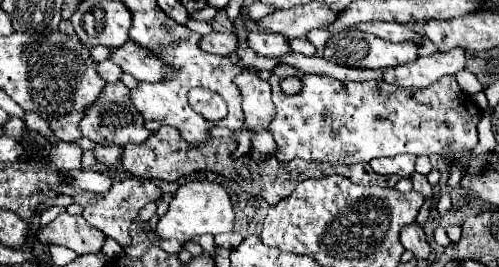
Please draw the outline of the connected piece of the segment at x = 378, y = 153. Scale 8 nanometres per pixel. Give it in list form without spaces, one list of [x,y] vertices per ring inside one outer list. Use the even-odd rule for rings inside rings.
[[[277,65],[271,71],[269,85],[273,87],[273,103],[277,107],[277,115],[271,121],[271,131],[277,141],[275,157],[281,163],[299,157],[305,161],[353,165],[399,153],[441,155],[447,145],[453,151],[473,149],[477,145],[477,123],[483,111],[471,97],[461,95],[453,75],[425,89],[401,89],[381,79],[363,83],[339,81],[329,75],[303,73],[291,65]],[[289,75],[301,77],[303,91],[299,95],[289,97],[281,91],[279,79]]]

